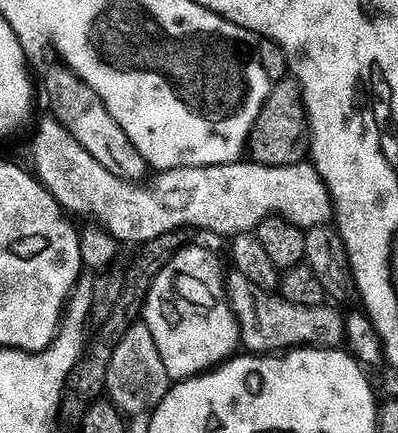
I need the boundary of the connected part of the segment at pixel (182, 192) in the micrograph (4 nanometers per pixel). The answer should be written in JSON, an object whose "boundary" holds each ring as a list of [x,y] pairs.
{"boundary":[[[54,116],[47,118],[39,125],[35,138],[31,141],[31,165],[35,177],[40,184],[50,191],[57,203],[68,214],[76,213],[79,217],[92,217],[100,230],[106,231],[116,242],[128,241],[131,247],[138,247],[149,239],[157,239],[157,235],[188,231],[187,229],[204,229],[207,233],[216,233],[219,237],[230,239],[239,233],[250,233],[258,230],[266,217],[276,215],[291,221],[298,229],[304,231],[326,225],[332,220],[331,196],[315,166],[310,163],[293,167],[265,167],[254,163],[236,163],[233,165],[202,165],[196,169],[169,169],[158,174],[159,182],[155,190],[149,190],[124,181],[122,177],[113,175],[69,135],[69,131]]]}

